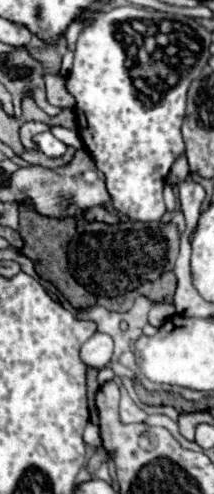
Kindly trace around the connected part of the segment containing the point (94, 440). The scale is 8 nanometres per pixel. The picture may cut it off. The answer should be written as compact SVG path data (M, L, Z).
M89 423L89 425L85 427L85 435L83 435L83 439L85 439L87 445L91 445L91 447L95 447L95 449L99 449L99 447L103 445L101 435L99 435L99 427L93 425L93 423Z

